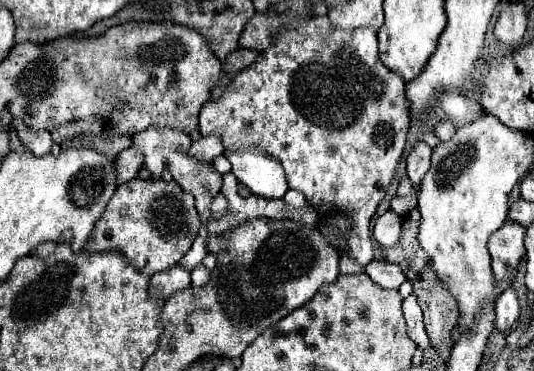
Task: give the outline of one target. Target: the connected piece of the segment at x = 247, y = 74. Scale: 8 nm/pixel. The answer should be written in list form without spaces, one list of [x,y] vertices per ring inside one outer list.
[[[328,16],[304,20],[294,28],[294,34],[290,26],[282,28],[276,42],[234,78],[218,102],[208,102],[200,110],[200,134],[218,132],[224,150],[260,148],[278,160],[286,172],[288,186],[302,192],[308,204],[321,216],[326,216],[330,226],[344,234],[348,242],[346,256],[362,268],[374,260],[370,220],[396,174],[406,148],[408,126],[406,84],[402,84],[402,78],[396,72],[380,62],[376,32],[370,28],[346,32],[332,26]]]

